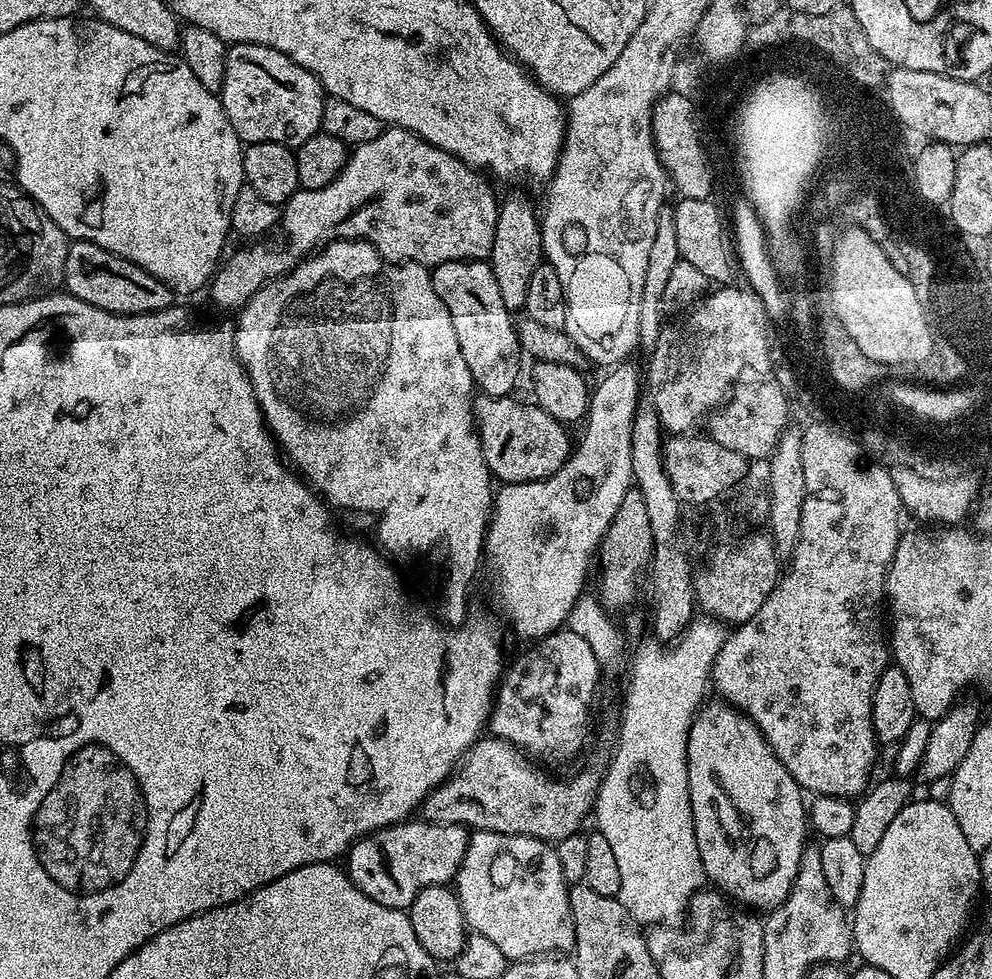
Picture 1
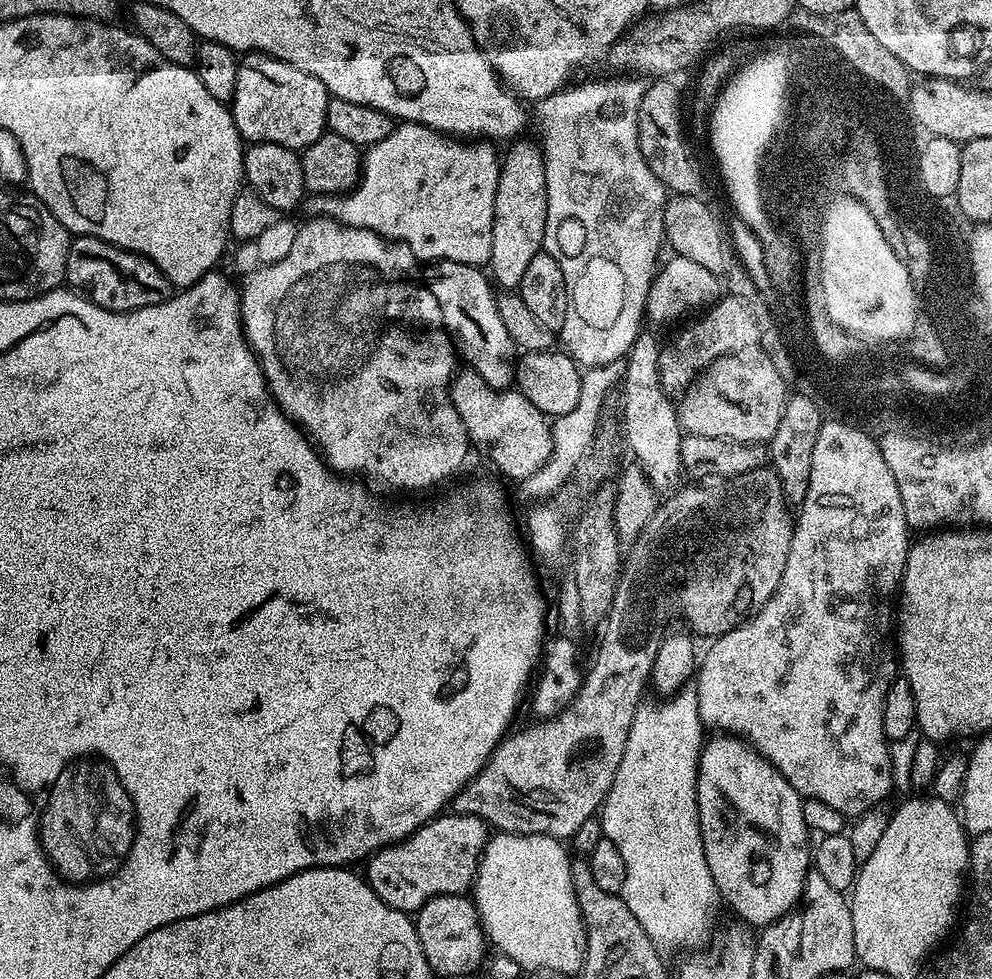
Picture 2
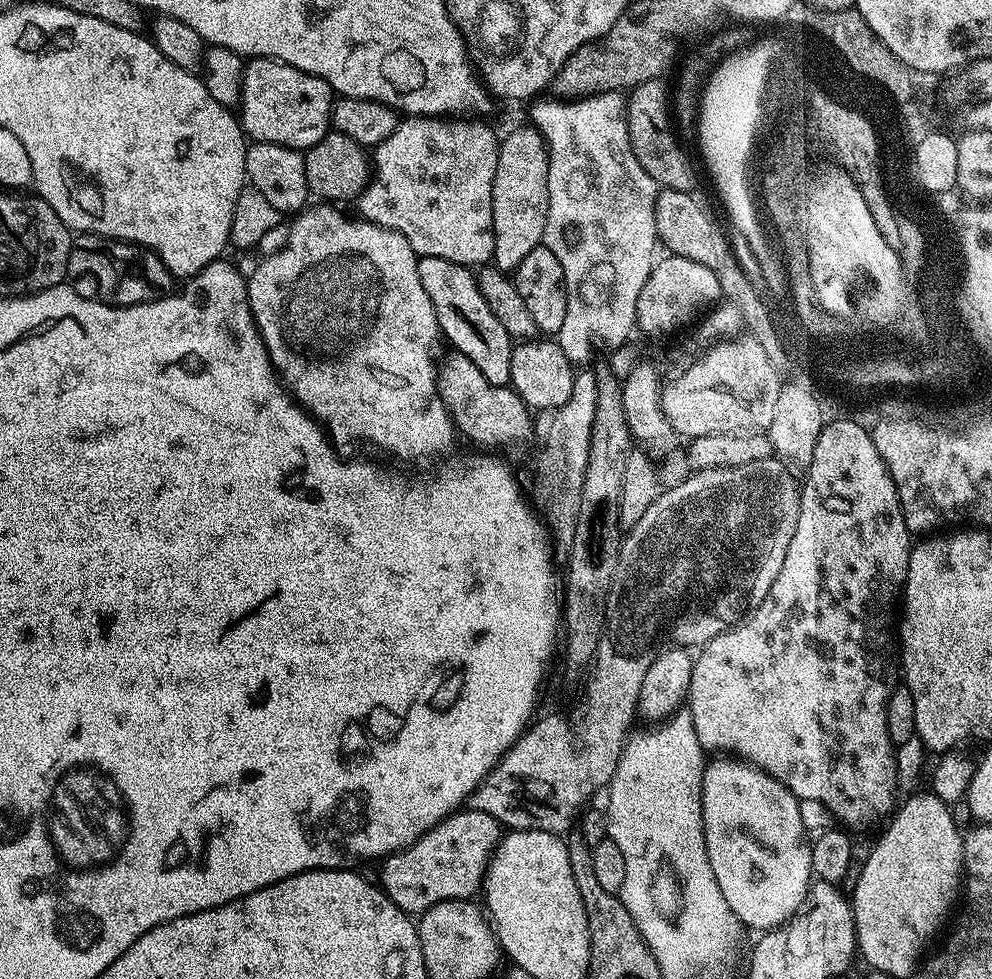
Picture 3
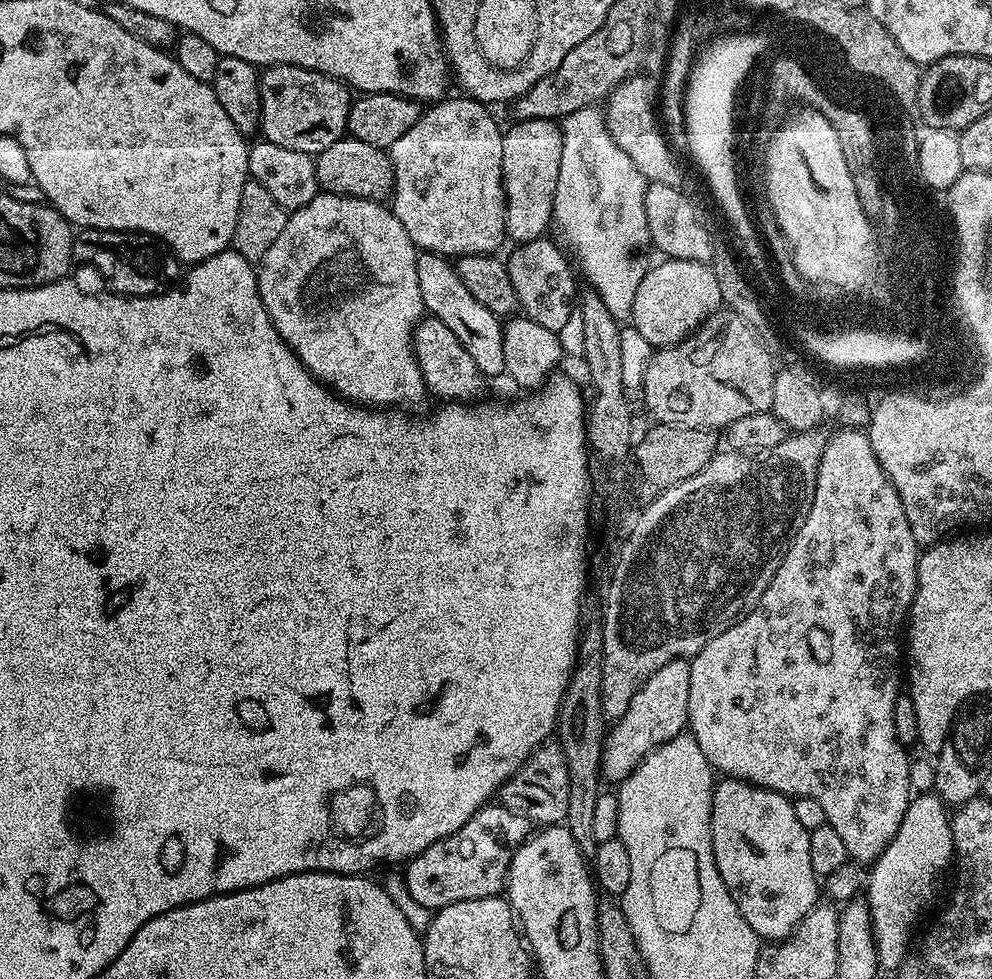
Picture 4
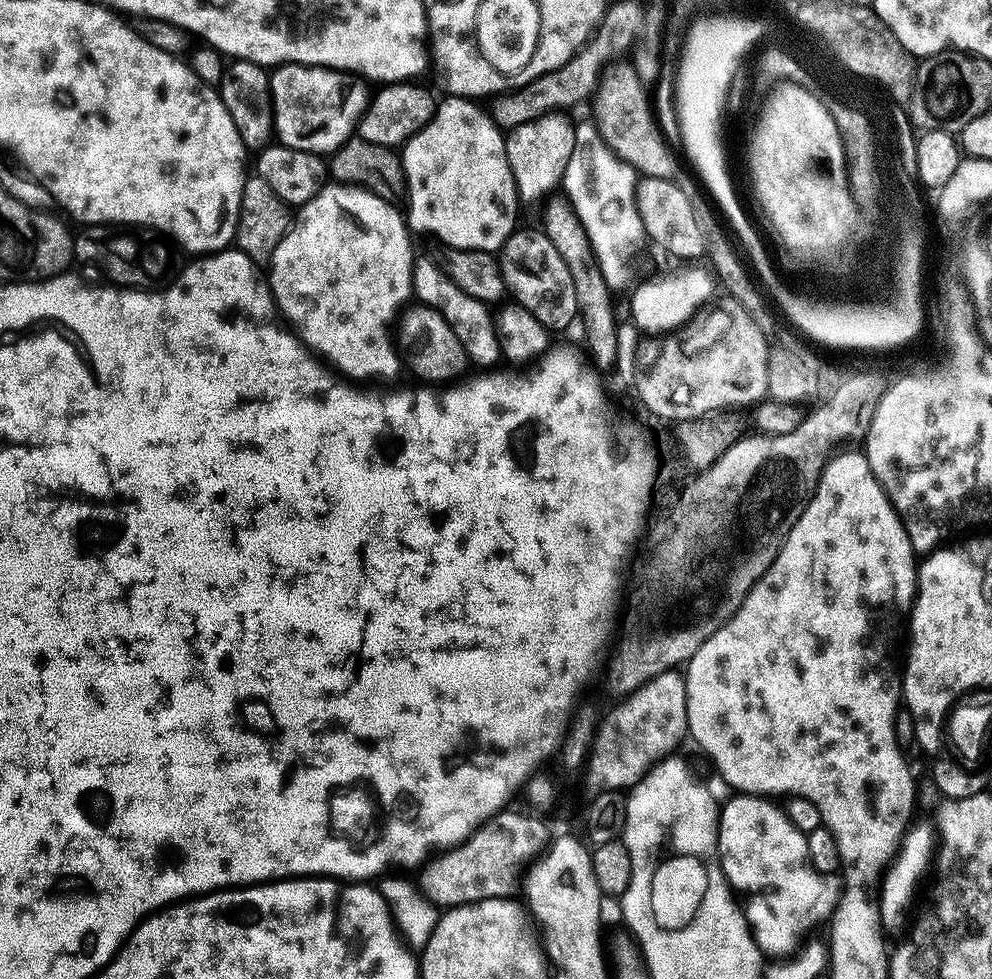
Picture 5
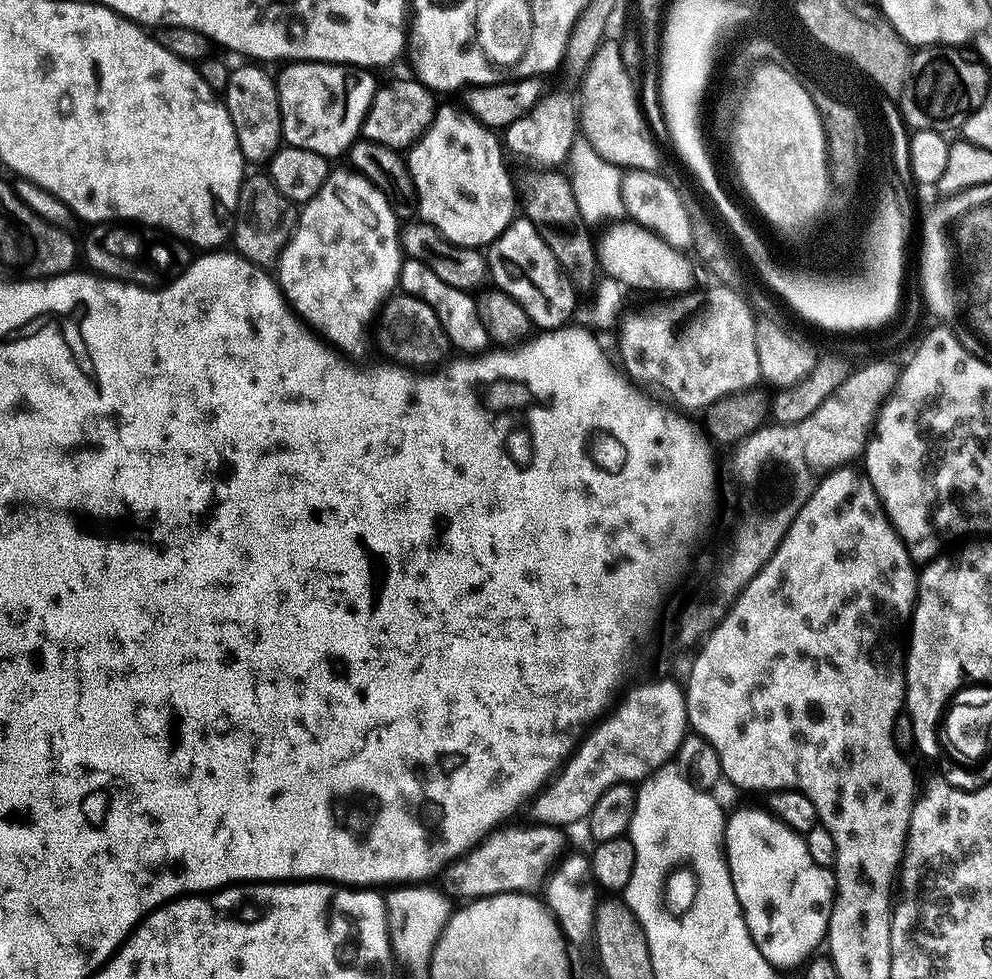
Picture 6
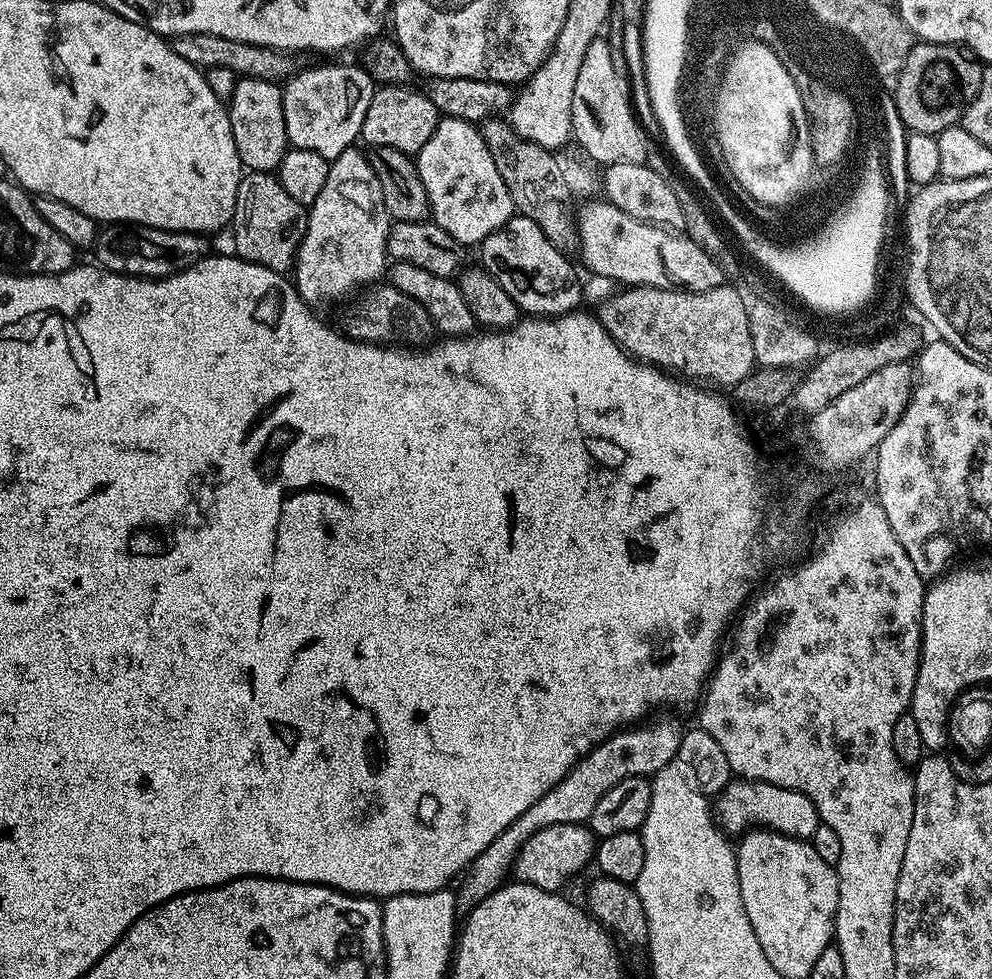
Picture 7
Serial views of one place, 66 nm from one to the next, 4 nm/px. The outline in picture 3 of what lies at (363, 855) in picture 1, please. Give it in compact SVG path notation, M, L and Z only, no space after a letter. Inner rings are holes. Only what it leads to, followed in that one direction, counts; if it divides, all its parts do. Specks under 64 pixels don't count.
M469 807L468 812L457 810L447 816L441 824L436 824L425 836L416 840L409 848L394 852L383 861L384 869L380 872L379 887L404 912L423 914L428 909L447 900L467 900L475 897L481 891L486 879L489 863L496 851L497 844L502 839L502 825L490 814L479 812L477 808Z

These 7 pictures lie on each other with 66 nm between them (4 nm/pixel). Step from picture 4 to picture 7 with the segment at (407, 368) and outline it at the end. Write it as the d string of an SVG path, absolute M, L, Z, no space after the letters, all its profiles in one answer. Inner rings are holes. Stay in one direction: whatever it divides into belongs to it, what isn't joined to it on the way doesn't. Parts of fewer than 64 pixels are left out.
M348 148L329 163L326 186L322 186L318 198L314 198L306 212L308 221L296 252L294 283L296 293L309 306L332 304L351 292L359 293L365 286L375 285L385 275L390 260L390 217L372 161L358 149Z

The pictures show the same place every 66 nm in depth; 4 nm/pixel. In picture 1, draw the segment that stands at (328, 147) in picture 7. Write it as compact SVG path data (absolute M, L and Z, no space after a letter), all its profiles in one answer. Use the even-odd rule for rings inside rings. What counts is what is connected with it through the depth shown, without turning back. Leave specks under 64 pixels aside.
M233 44L226 54L224 81L219 90L219 98L224 104L226 118L230 118L230 126L245 144L258 142L278 142L295 150L306 138L320 131L322 122L322 106L326 93L320 87L320 79L310 74L302 66L298 66L286 54L261 44Z

